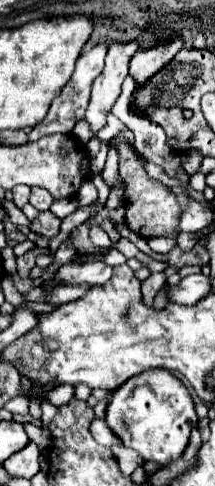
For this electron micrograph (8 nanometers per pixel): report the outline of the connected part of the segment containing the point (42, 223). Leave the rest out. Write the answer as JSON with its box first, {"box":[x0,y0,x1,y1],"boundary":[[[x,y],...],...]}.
{"box":[30,212,60,238],"boundary":[[[40,212],[32,222],[30,222],[30,230],[44,234],[46,238],[52,238],[58,234],[60,230],[60,218],[56,218],[52,212]]]}

